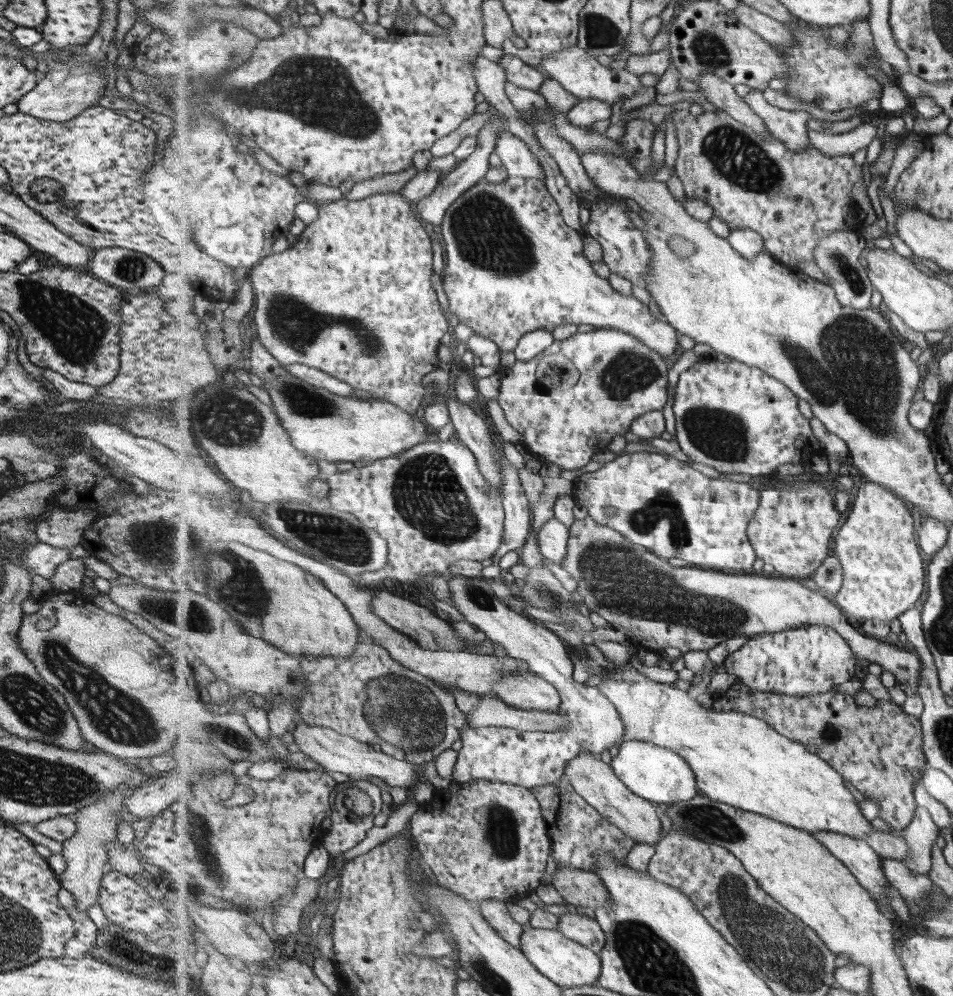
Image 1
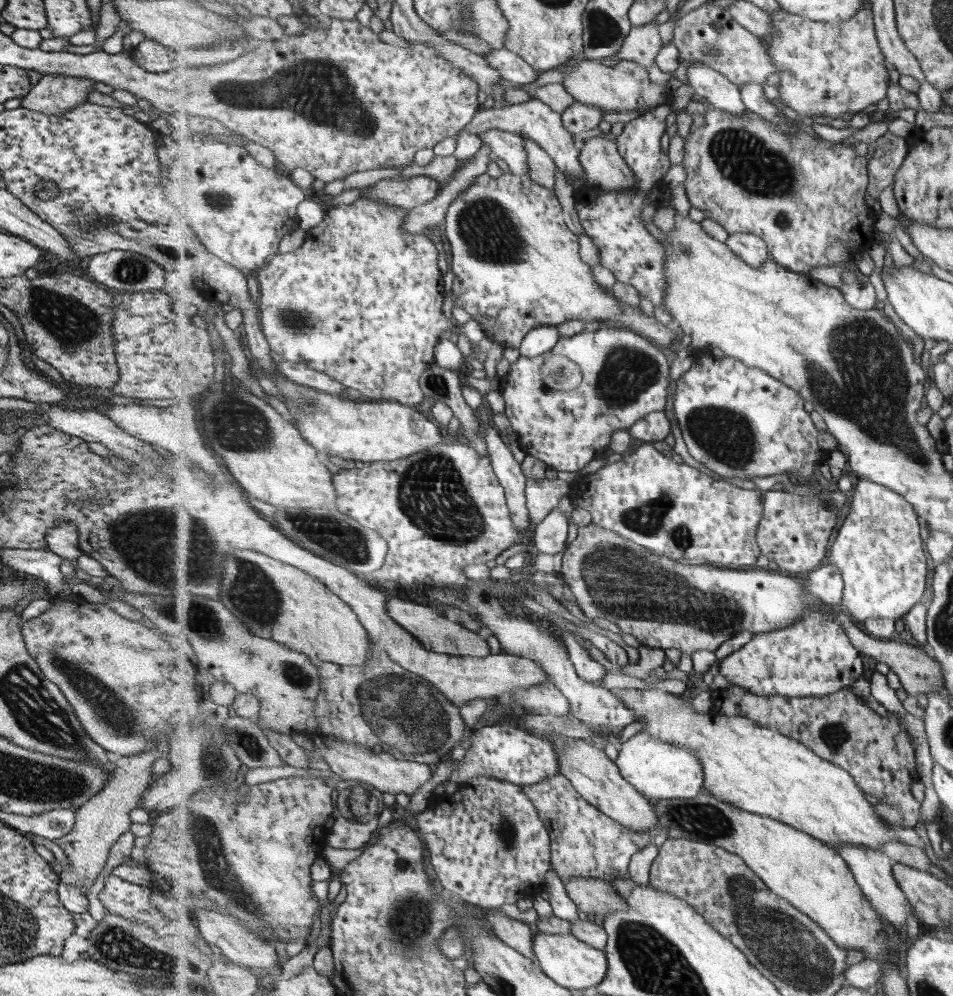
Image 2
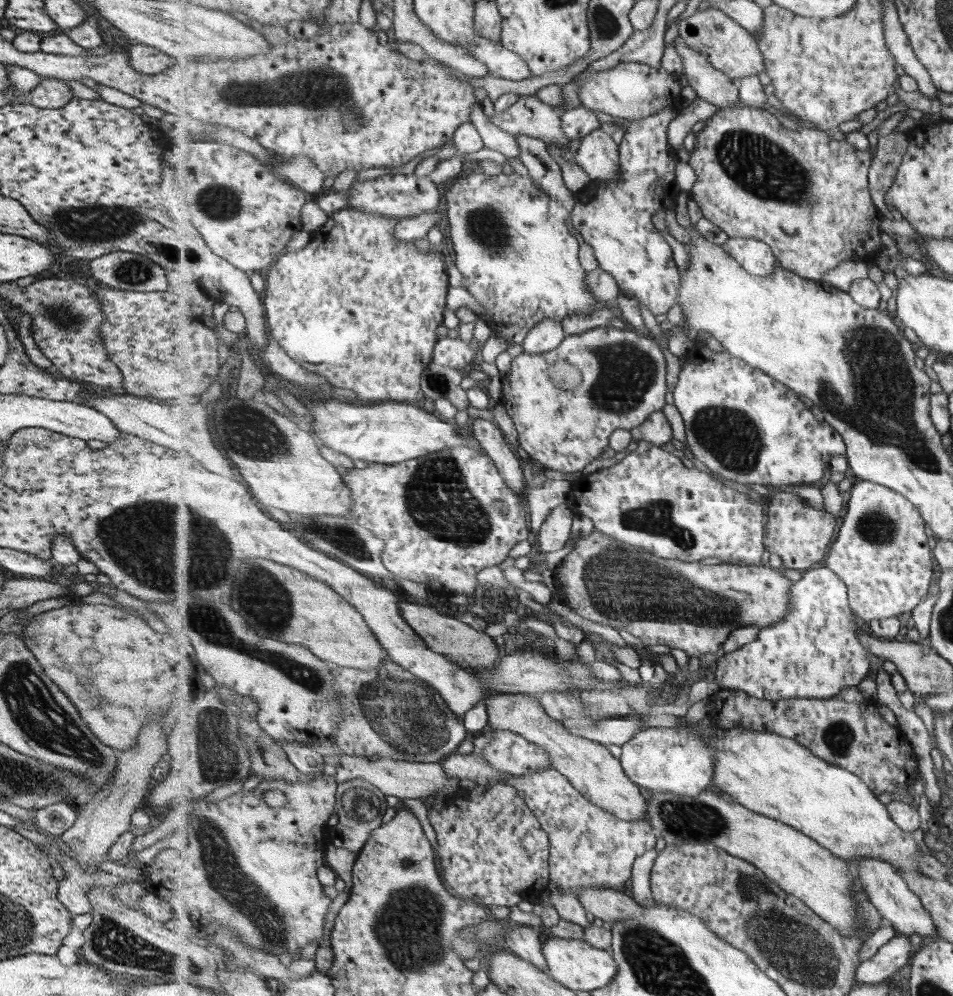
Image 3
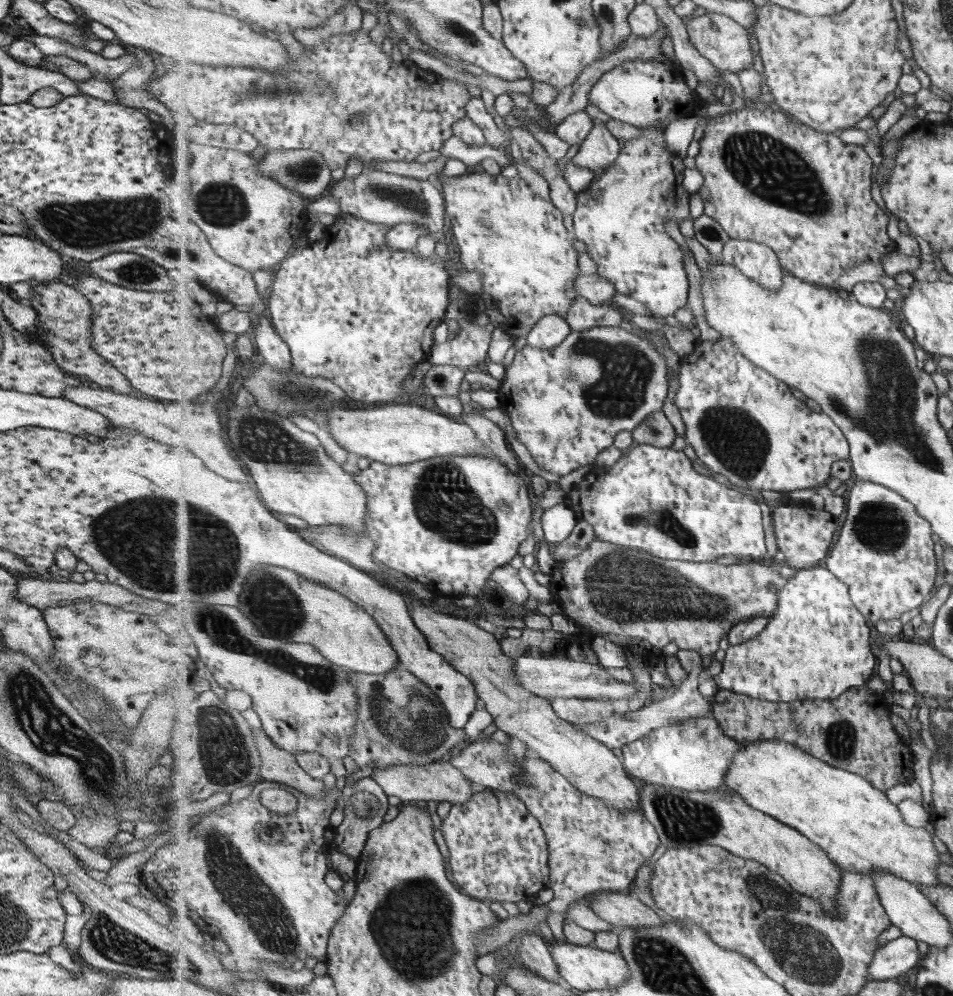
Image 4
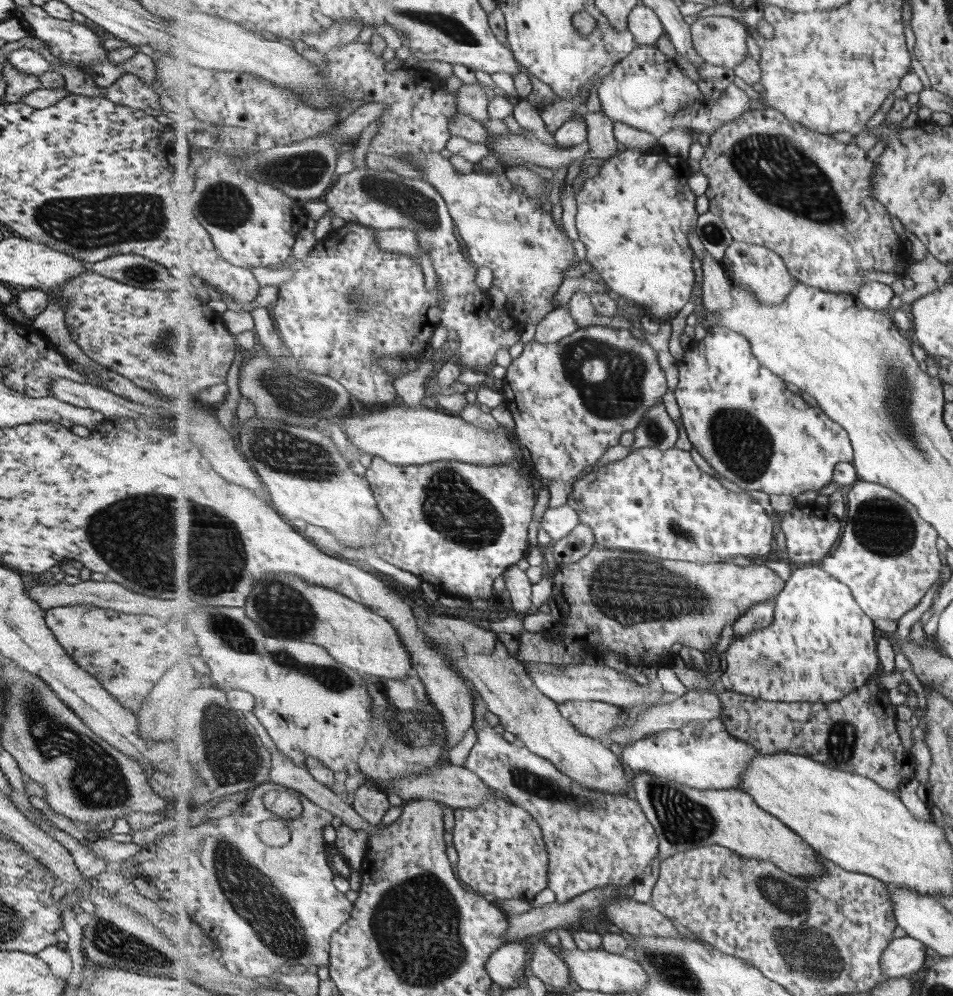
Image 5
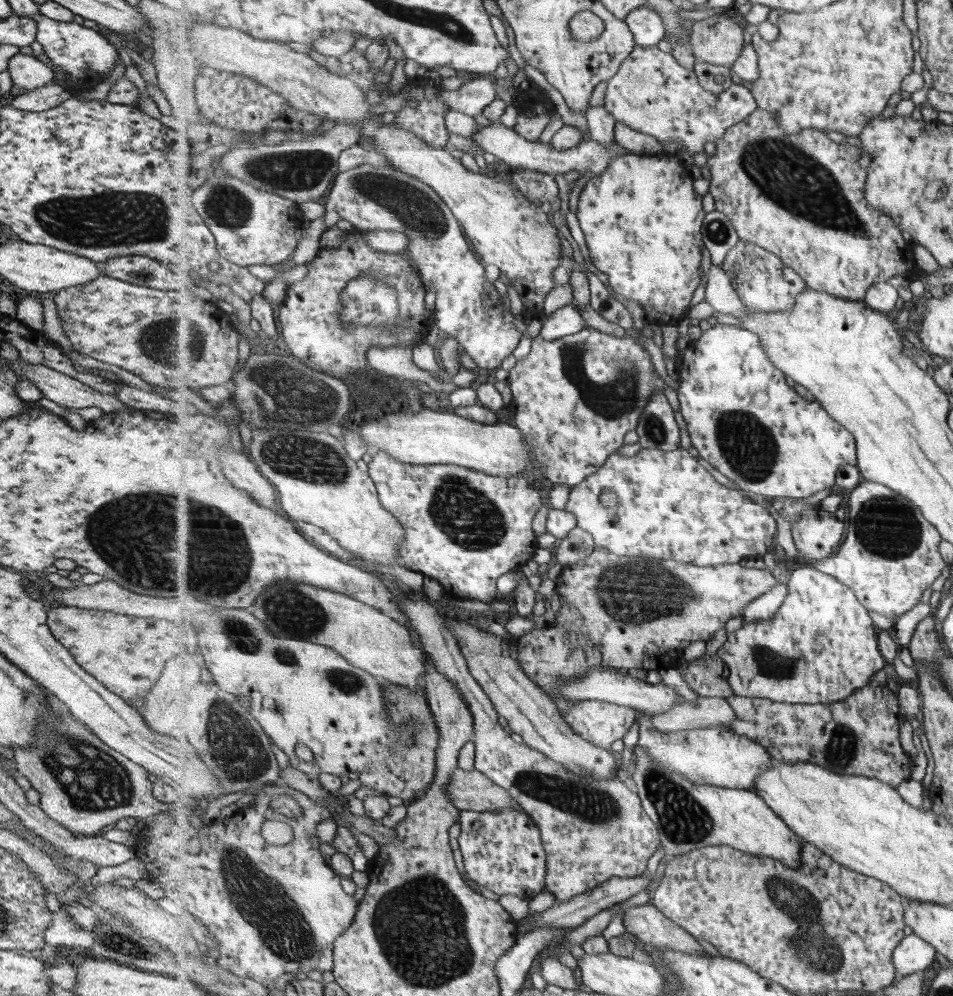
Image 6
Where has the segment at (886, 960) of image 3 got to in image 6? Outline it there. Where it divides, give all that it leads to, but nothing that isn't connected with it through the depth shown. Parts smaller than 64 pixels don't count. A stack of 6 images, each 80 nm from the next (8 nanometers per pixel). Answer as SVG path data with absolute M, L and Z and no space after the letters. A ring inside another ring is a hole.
M917 933L907 935L895 949L893 960L900 976L927 970L935 964L936 946L921 938Z

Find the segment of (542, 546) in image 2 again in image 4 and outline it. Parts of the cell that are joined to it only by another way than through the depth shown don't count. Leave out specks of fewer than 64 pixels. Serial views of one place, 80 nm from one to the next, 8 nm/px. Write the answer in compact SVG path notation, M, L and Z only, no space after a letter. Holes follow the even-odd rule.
M565 502L547 509L541 516L545 540L559 544L574 531L579 521L578 514Z

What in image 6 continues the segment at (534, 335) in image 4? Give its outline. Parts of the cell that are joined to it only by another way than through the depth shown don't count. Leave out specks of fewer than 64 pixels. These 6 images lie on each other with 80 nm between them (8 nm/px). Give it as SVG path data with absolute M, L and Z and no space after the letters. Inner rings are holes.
M573 304L565 306L542 320L540 335L547 341L557 340L587 329L588 322Z

